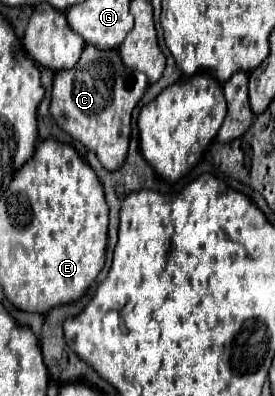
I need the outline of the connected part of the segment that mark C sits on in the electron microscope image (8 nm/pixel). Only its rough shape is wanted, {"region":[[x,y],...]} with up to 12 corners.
{"region":[[87,45],[51,115],[105,169],[127,157],[147,75]]}

